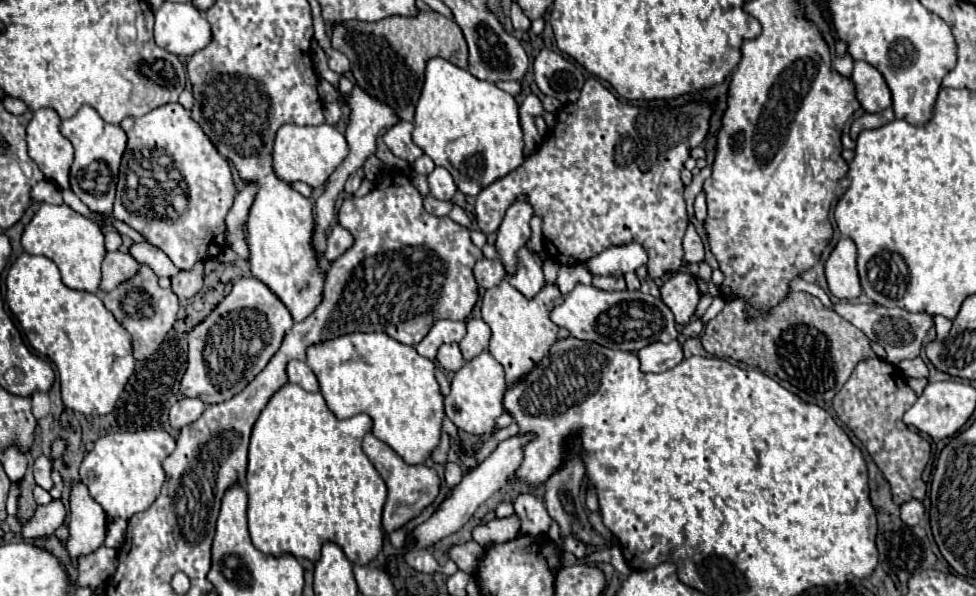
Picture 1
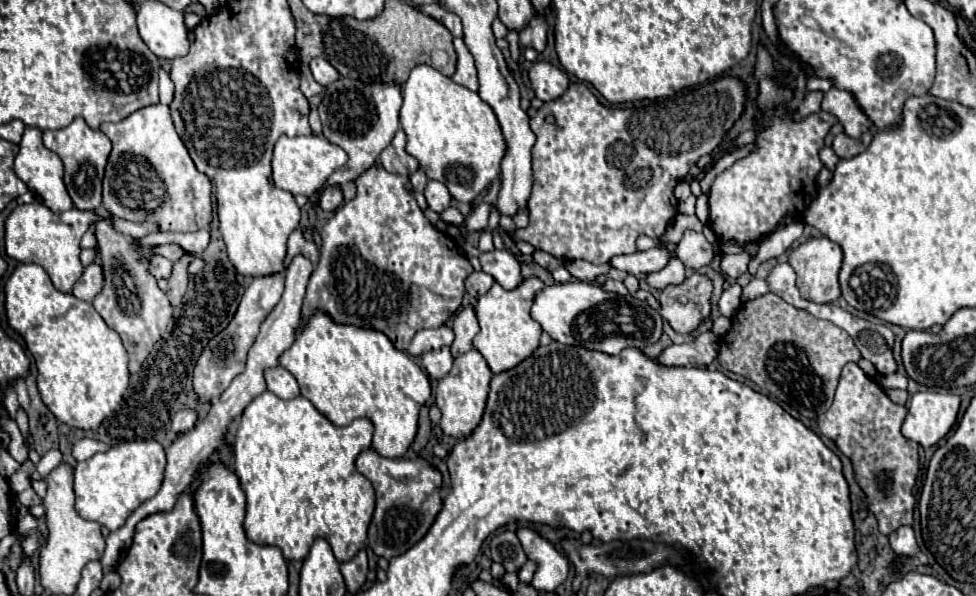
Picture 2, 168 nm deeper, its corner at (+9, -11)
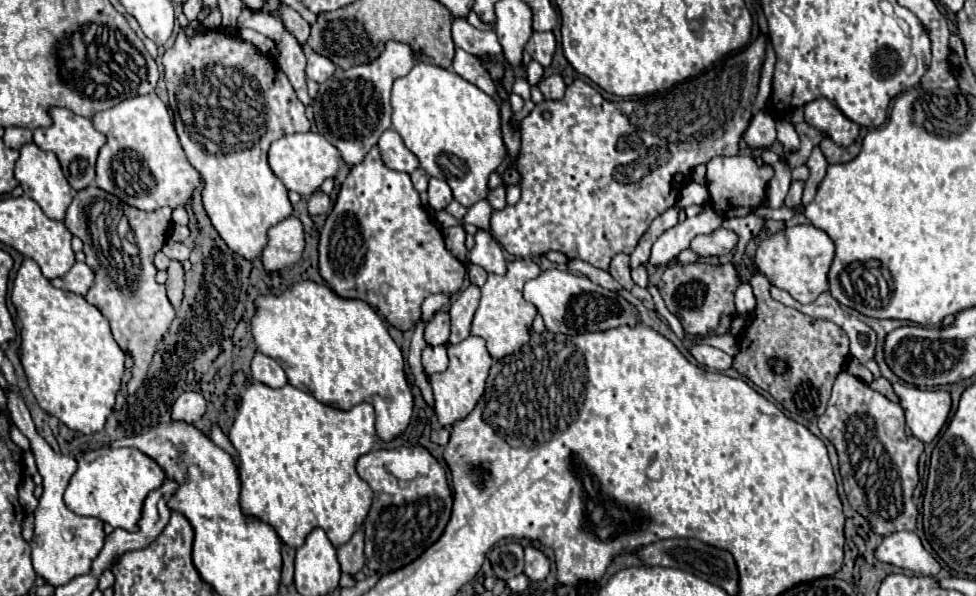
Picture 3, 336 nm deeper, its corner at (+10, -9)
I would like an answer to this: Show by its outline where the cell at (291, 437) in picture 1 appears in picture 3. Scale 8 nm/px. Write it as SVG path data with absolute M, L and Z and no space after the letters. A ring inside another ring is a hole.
M252 382L242 394L242 406L228 436L240 454L240 506L244 514L270 524L284 544L298 548L314 528L324 528L330 542L342 546L362 528L372 504L372 488L356 474L356 460L368 454L376 442L374 408L370 404L362 402L350 410L338 410L290 384L270 388L262 382Z

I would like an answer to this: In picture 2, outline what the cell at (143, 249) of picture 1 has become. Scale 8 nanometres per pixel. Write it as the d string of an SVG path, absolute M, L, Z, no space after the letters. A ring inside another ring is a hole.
M151 256L151 258L149 258L149 272L151 272L157 280L169 278L171 266L173 266L173 264L171 264L167 258L163 258L163 256Z

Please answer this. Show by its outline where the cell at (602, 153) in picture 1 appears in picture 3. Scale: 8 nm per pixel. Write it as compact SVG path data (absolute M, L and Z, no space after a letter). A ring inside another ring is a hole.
M760 34L752 44L748 44L746 48L726 56L722 62L716 64L716 68L708 68L706 72L702 72L700 76L694 76L690 80L686 80L684 84L676 84L674 88L668 88L664 92L656 92L650 96L642 98L634 98L634 100L606 100L602 98L602 94L598 90L594 90L588 82L584 80L574 80L568 88L562 100L544 100L542 104L538 104L534 108L534 112L530 112L524 120L522 120L522 130L520 130L520 138L522 138L522 146L520 146L520 156L518 156L518 168L520 168L520 176L522 176L522 196L520 202L514 206L506 206L502 210L492 210L492 220L490 220L490 232L492 236L500 242L500 246L512 254L512 256L520 256L520 258L542 258L546 252L550 250L558 250L562 254L566 254L570 260L572 258L580 258L590 262L592 266L600 268L600 270L608 270L610 260L624 252L624 254L632 254L640 236L648 230L648 226L652 224L652 220L656 216L660 216L662 212L666 212L670 206L674 206L678 202L678 194L682 190L682 186L688 182L694 166L698 164L708 164L710 158L714 156L736 156L738 154L738 146L742 140L742 134L746 132L750 118L752 118L752 104L754 98L758 94L758 82L760 82L760 72L762 72L762 64L766 60L766 48L768 48L768 36ZM542 112L550 112L550 120L542 118ZM716 148L716 154L714 154Z

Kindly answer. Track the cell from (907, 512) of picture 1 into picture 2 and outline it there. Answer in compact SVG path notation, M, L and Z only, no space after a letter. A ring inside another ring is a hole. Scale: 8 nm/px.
M899 526L893 534L889 534L889 542L891 542L891 548L897 554L911 556L911 554L919 552L917 542L915 542L915 534L913 534L911 526Z

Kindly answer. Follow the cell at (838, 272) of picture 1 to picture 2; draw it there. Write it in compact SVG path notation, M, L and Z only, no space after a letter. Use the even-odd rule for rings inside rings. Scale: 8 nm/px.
M825 236L813 238L807 244L801 244L797 250L793 250L791 256L789 256L789 264L797 272L797 286L801 290L801 296L807 298L807 300L813 300L817 304L835 302L837 298L841 298L841 288L839 288L841 262L843 262L841 248Z

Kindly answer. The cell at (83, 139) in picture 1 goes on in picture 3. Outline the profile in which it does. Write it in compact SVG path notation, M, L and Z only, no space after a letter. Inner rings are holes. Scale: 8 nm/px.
M50 108L48 114L52 118L52 126L36 128L34 130L34 144L40 150L54 152L58 156L58 160L60 160L60 166L64 170L64 176L66 176L68 184L74 190L82 190L94 180L96 156L98 156L98 150L104 146L106 136L96 132L96 128L92 126L90 118L78 116L72 110L68 110L68 108Z

